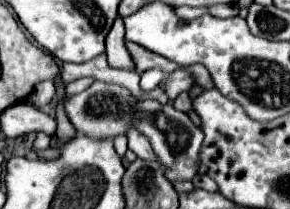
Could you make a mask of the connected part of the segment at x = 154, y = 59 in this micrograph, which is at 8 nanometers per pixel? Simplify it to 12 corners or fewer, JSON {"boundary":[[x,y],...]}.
{"boundary":[[127,42],[137,74],[159,68],[167,74],[179,70],[175,62]]}

